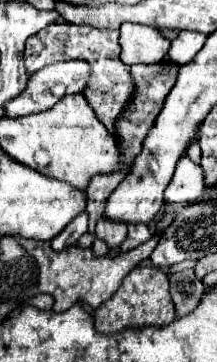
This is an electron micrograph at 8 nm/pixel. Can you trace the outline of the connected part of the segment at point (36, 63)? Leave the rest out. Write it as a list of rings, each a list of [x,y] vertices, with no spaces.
[[[48,24],[38,34],[28,38],[24,50],[24,64],[29,74],[46,65],[66,60],[84,60],[90,64],[88,86],[82,94],[90,100],[90,106],[98,114],[98,120],[102,120],[104,126],[114,128],[118,116],[132,102],[134,96],[134,80],[130,76],[130,70],[120,62],[118,56],[116,30],[98,30],[98,28],[94,30],[92,26],[72,26],[72,24]]]

